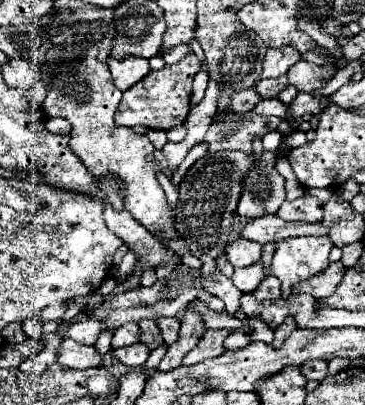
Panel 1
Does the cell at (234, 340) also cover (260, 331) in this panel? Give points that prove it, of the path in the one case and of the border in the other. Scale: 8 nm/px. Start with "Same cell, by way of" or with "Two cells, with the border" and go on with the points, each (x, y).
Two cells, with the border (247, 326), (249, 329), (247, 335), (251, 342)

